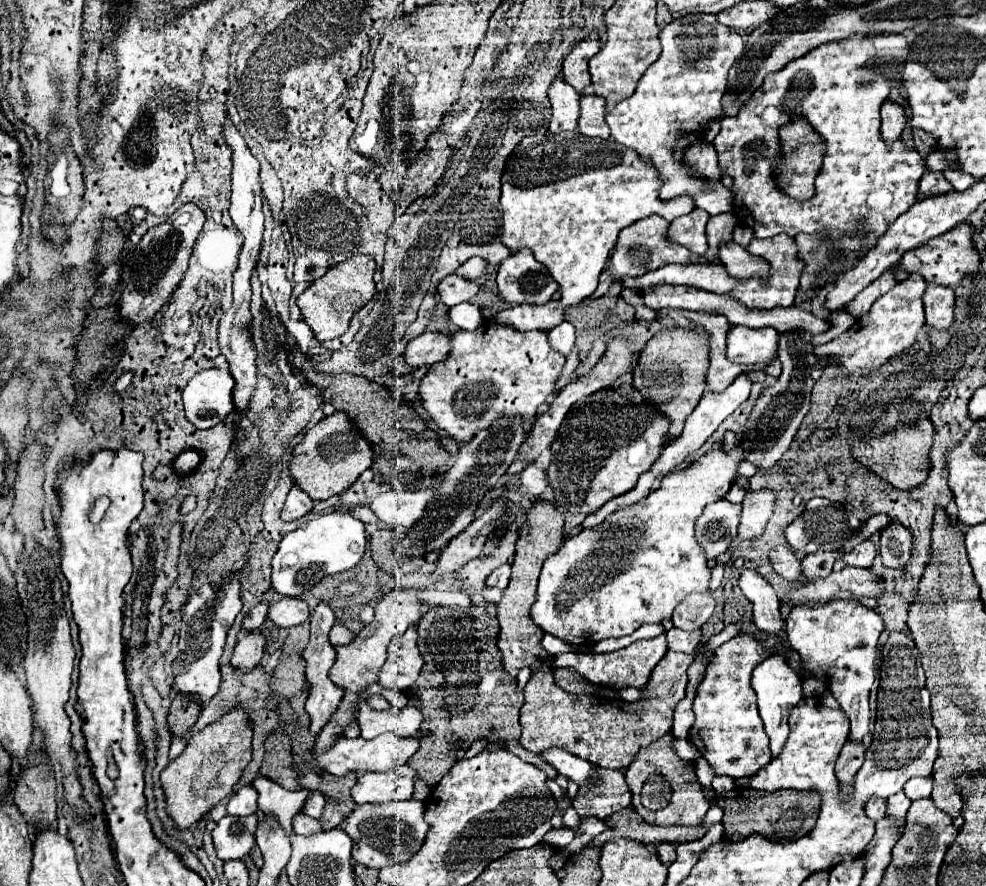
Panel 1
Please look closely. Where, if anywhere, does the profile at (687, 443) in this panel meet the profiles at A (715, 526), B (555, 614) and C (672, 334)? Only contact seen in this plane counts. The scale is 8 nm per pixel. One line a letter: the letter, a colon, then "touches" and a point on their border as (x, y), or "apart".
A: apart
B: touches (631, 504)
C: touches (687, 417)

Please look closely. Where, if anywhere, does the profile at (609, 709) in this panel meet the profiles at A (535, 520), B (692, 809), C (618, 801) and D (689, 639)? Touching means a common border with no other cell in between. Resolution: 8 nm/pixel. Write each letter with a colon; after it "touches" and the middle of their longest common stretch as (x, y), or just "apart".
A: touches (543, 669)
B: touches (645, 746)
C: touches (608, 768)
D: touches (680, 651)

